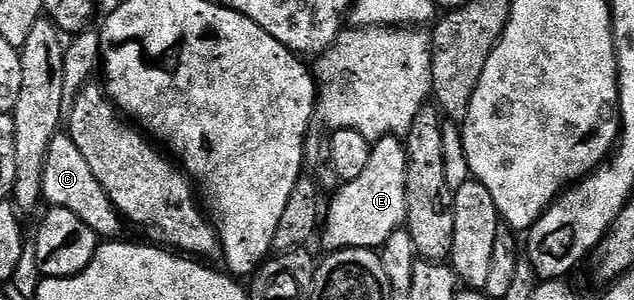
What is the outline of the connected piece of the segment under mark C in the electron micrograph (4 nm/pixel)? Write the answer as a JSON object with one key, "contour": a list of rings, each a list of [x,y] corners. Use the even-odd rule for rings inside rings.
{"contour":[[[59,134],[52,138],[52,146],[48,146],[48,158],[44,162],[45,203],[55,208],[72,210],[84,226],[88,226],[100,238],[118,238],[124,229],[124,221],[112,206],[112,198],[104,194],[100,182],[96,182],[96,174],[92,174],[88,162],[76,150],[76,142],[72,142],[69,134]]]}

